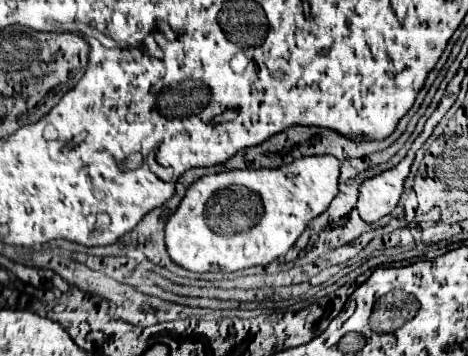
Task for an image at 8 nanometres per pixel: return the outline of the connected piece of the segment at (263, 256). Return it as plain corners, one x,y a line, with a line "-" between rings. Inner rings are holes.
316,155
284,165
280,169
246,169
206,175
186,189
186,195
174,215
166,221
164,243
170,259
194,273
206,271
240,271
254,265
268,265
270,261
288,253
308,223
324,213
330,201
338,195
340,161
332,155

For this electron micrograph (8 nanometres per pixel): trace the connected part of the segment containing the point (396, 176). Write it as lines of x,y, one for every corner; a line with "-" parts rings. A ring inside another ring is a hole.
422,133
422,137
412,145
412,149
408,151
408,155
402,159
400,165
384,171
372,179
366,179
360,185
358,213
366,223
382,219
396,207
396,203
400,201
400,195
402,195
402,185
410,173
414,153
426,141
426,137
428,137
428,133

